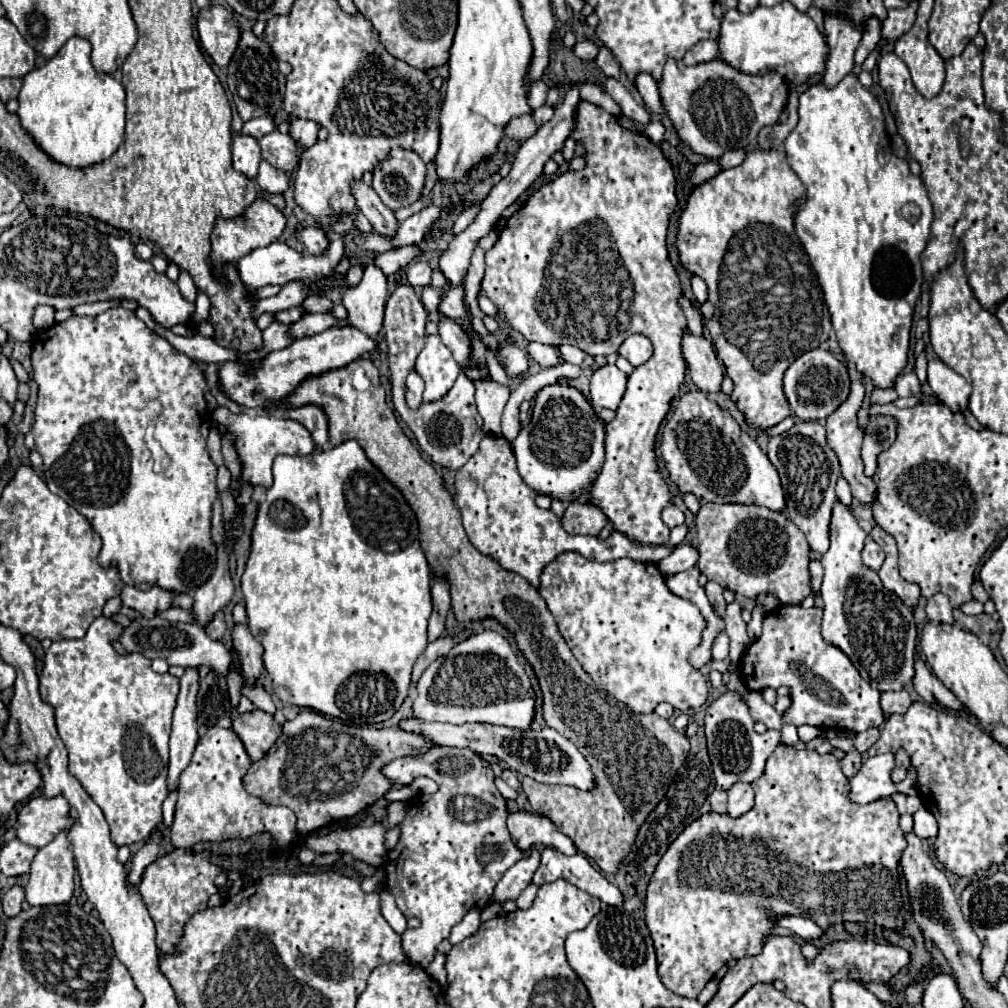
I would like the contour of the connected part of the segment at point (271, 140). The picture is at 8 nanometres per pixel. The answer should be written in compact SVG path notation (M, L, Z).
M278 130L262 136L260 148L262 148L262 158L284 172L292 172L300 162L296 142L288 134L282 134Z

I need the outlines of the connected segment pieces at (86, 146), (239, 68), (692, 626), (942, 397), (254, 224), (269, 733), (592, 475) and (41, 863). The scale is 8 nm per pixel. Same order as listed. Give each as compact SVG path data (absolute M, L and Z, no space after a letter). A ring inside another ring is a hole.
M72 36L56 56L24 76L24 84L18 96L18 116L22 126L34 136L34 140L48 156L72 168L86 168L110 158L124 140L124 86L112 74L98 72L92 66L90 52L92 44L86 38Z
M242 30L238 48L228 64L228 74L226 74L226 84L228 90L232 92L232 100L236 104L236 110L244 122L256 116L272 116L284 108L284 80L286 76L278 70L278 62L272 56L272 48L256 36L252 30Z
M562 552L560 556L556 556L556 560L552 560L552 564L548 564L542 572L542 584L538 588L540 596L546 600L548 604L548 610L554 614L556 618L556 624L558 624L558 630L560 634L564 636L568 648L572 650L572 654L576 656L576 660L582 664L582 668L590 674L590 678L594 680L594 684L600 688L600 690L606 690L610 696L614 696L618 702L622 702L624 706L628 706L630 710L634 712L640 712L640 714L648 714L648 712L654 712L654 708L662 702L668 702L672 704L678 712L686 712L690 708L700 708L706 700L708 700L708 678L698 670L698 668L692 668L690 662L688 662L688 656L690 656L690 647L698 646L700 644L700 638L702 638L702 630L706 626L704 618L700 616L700 610L696 608L696 604L692 604L690 600L684 600L676 594L672 594L666 586L666 580L662 576L662 572L658 570L656 564L648 564L648 562L636 562L636 560L628 560L628 558L620 558L620 560L614 560L614 562L594 562L594 560L588 560L584 556L580 556L578 552Z
M928 360L928 384L942 404L952 412L964 412L968 408L968 396L972 386L942 360Z
M256 198L254 204L242 216L236 216L232 220L216 218L216 224L214 224L214 230L212 230L212 236L210 236L210 240L212 240L212 254L210 254L210 258L212 258L214 274L222 276L224 268L230 262L240 260L242 256L246 256L254 248L272 244L282 234L284 226L286 226L284 214L276 206L272 206L268 200L262 200L262 198Z
M256 708L248 714L236 716L232 722L232 730L240 736L250 758L256 762L266 756L272 744L276 744L276 740L280 738L282 726L274 720L274 716L260 712Z
M566 384L544 386L534 402L532 420L512 442L518 472L536 492L562 502L576 502L586 496L604 464L604 424L588 400Z
M64 832L56 836L50 844L40 848L32 862L30 870L30 882L26 886L26 902L30 906L56 906L56 904L66 904L72 898L74 890L74 852L72 852L72 842Z

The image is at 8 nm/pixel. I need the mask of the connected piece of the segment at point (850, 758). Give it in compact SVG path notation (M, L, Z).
M848 752L848 754L840 760L840 764L842 764L844 776L846 776L846 778L852 778L852 776L856 776L856 772L860 770L862 754L858 754L858 752Z

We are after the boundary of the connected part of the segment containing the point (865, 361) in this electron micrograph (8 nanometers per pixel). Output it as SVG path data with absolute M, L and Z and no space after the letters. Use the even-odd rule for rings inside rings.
M848 74L840 84L836 84L836 88L826 88L824 84L814 84L810 86L804 94L800 94L798 98L798 126L792 130L792 134L786 138L784 142L784 150L786 150L786 162L788 166L798 174L798 178L802 180L806 194L802 200L798 200L796 204L796 212L794 212L794 228L796 234L800 238L800 242L804 244L804 250L810 258L810 264L818 276L818 282L822 286L824 292L824 302L830 310L830 318L832 318L832 326L840 344L840 350L846 354L848 362L852 362L866 378L872 380L874 386L878 388L888 388L894 384L894 378L904 370L906 362L908 362L908 340L910 340L910 326L912 326L912 314L908 316L898 316L896 314L896 304L900 300L904 300L906 304L910 304L914 308L918 296L920 296L920 288L924 284L924 272L922 272L922 264L920 264L920 254L924 252L928 238L930 238L930 224L932 224L932 204L928 200L926 188L920 180L920 176L914 176L910 172L910 166L904 158L898 158L892 150L890 138L886 134L886 126L884 126L884 114L880 108L880 102L876 100L876 96L864 88L858 82L856 74Z

